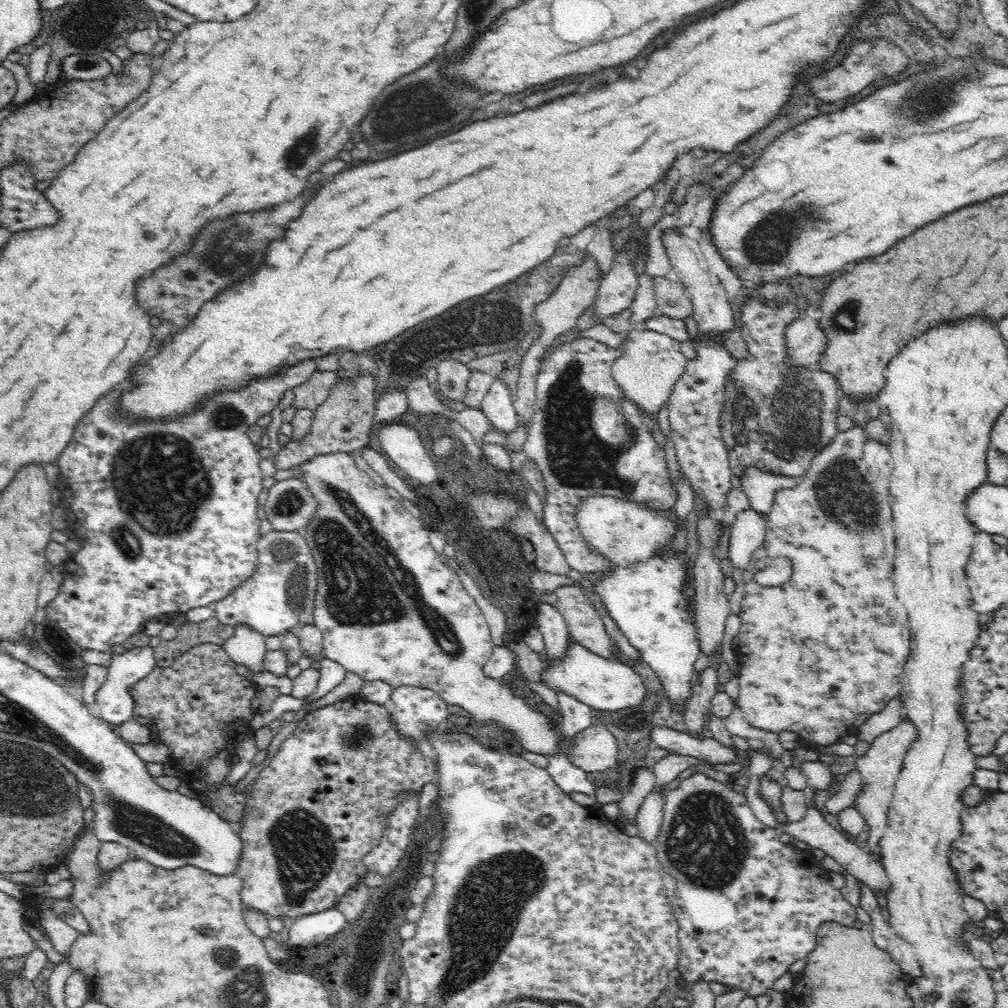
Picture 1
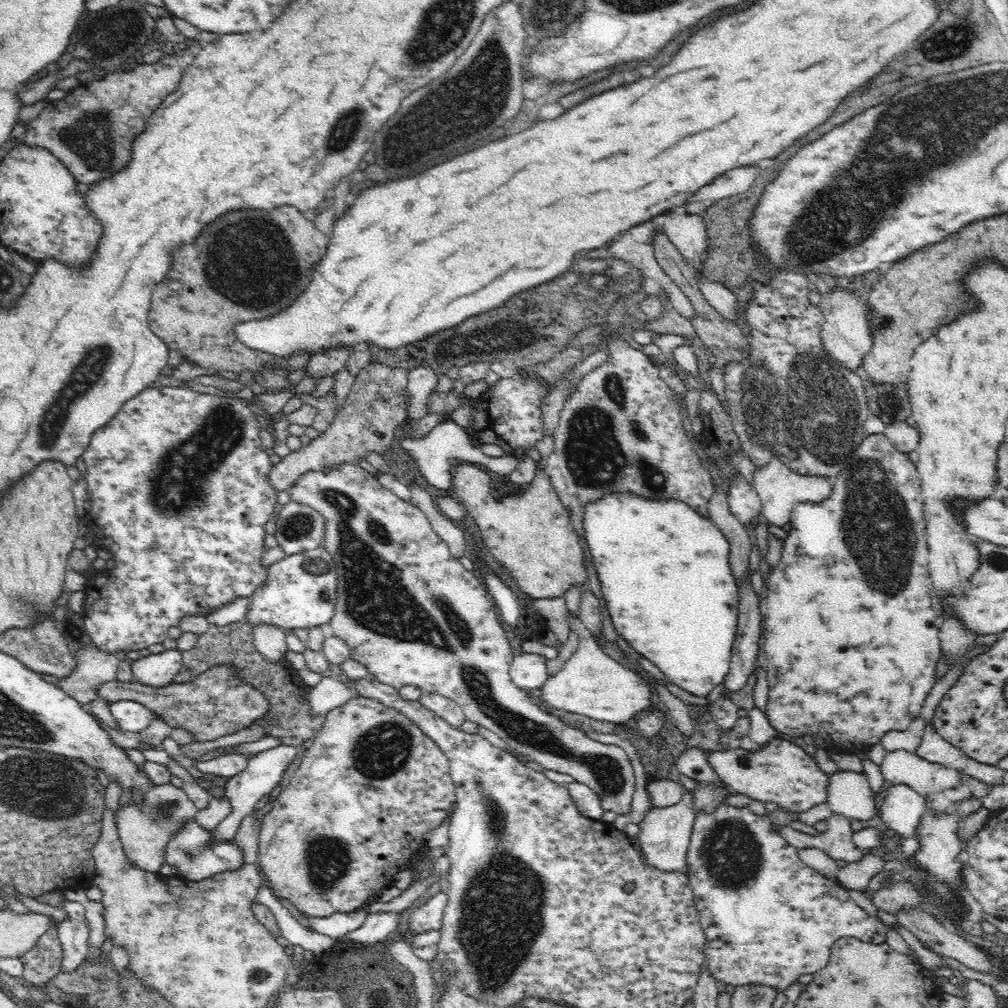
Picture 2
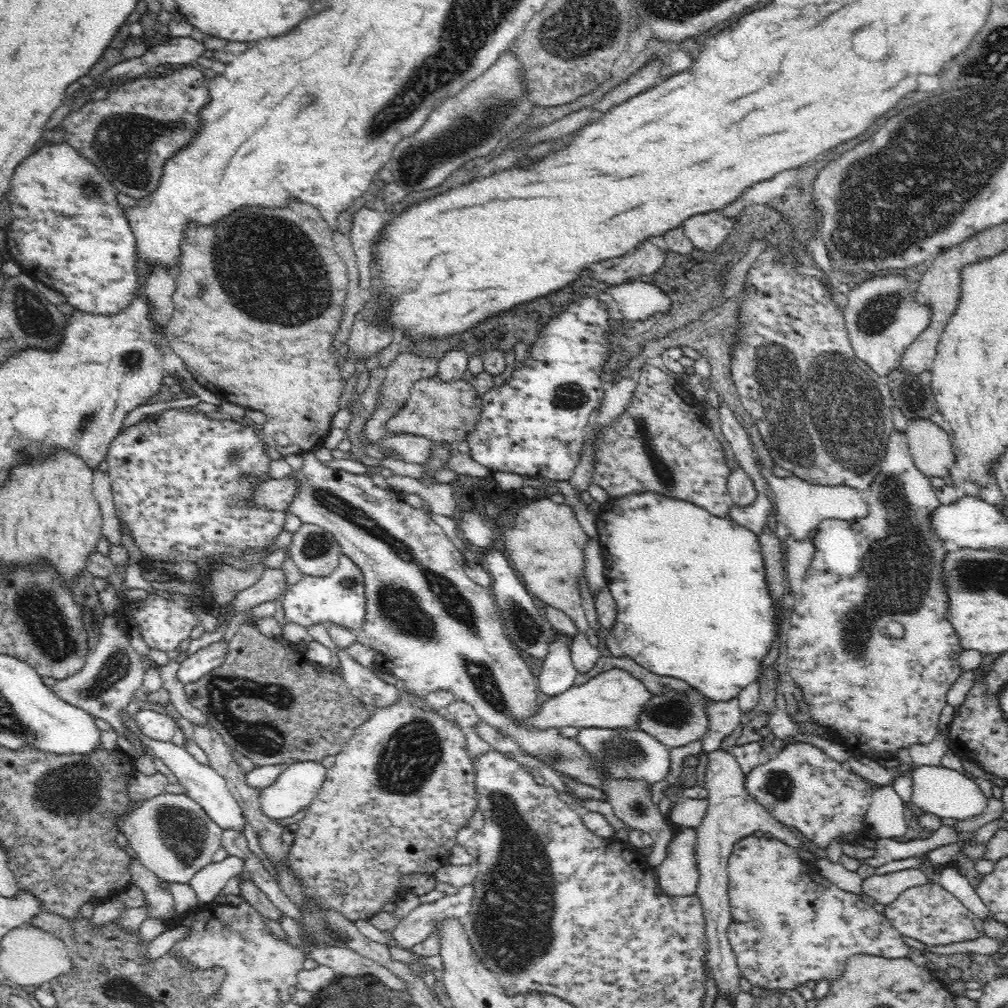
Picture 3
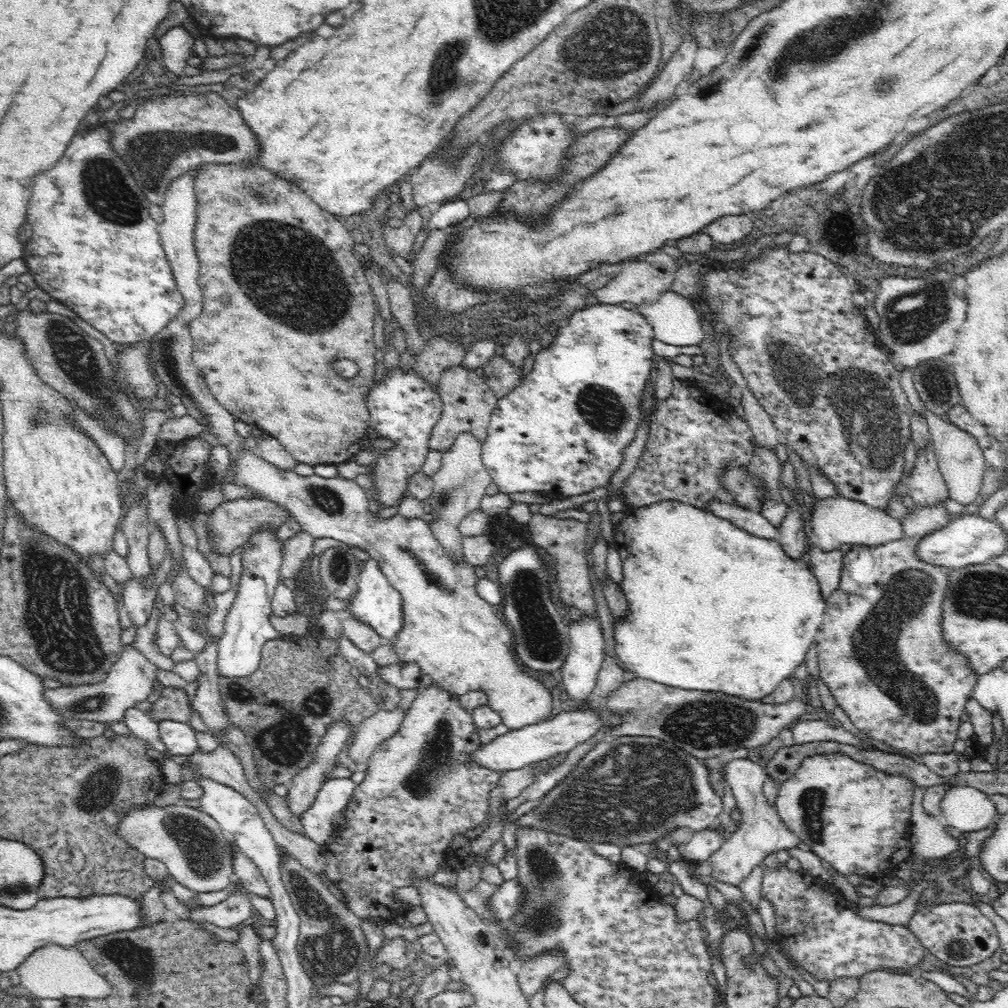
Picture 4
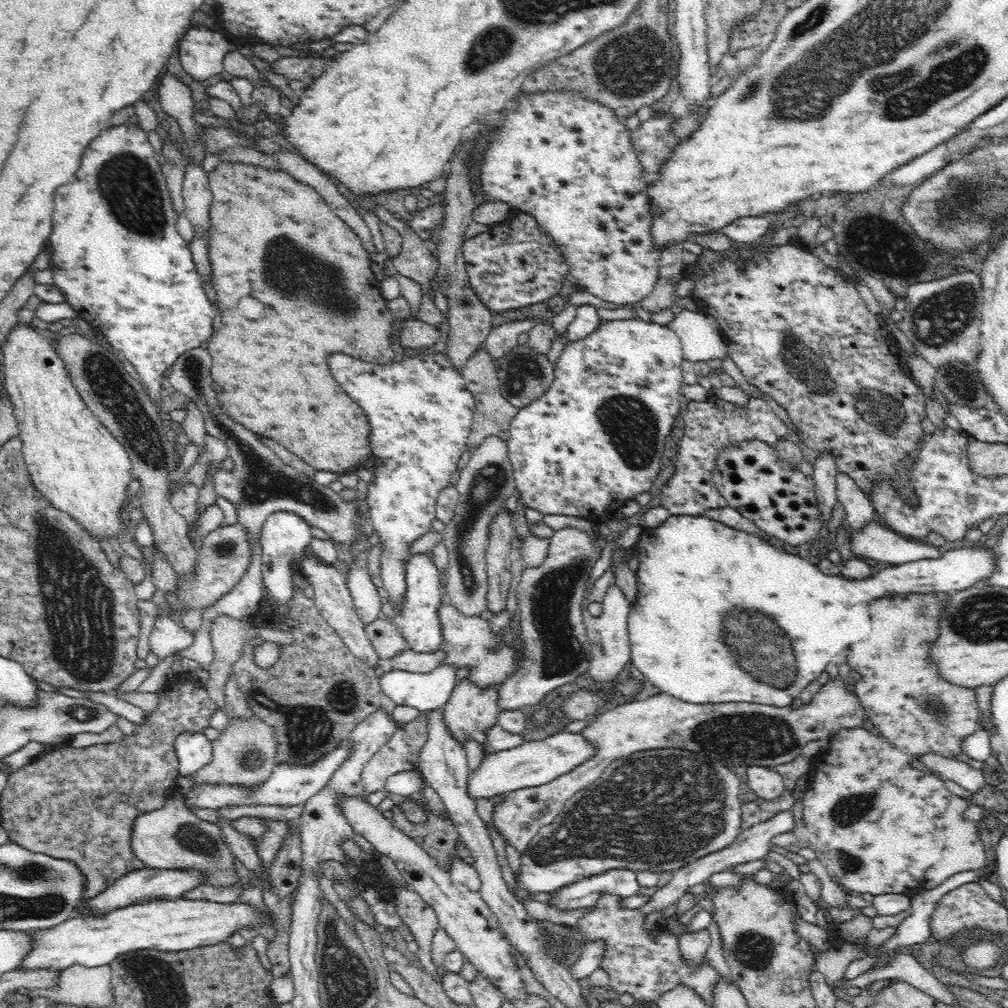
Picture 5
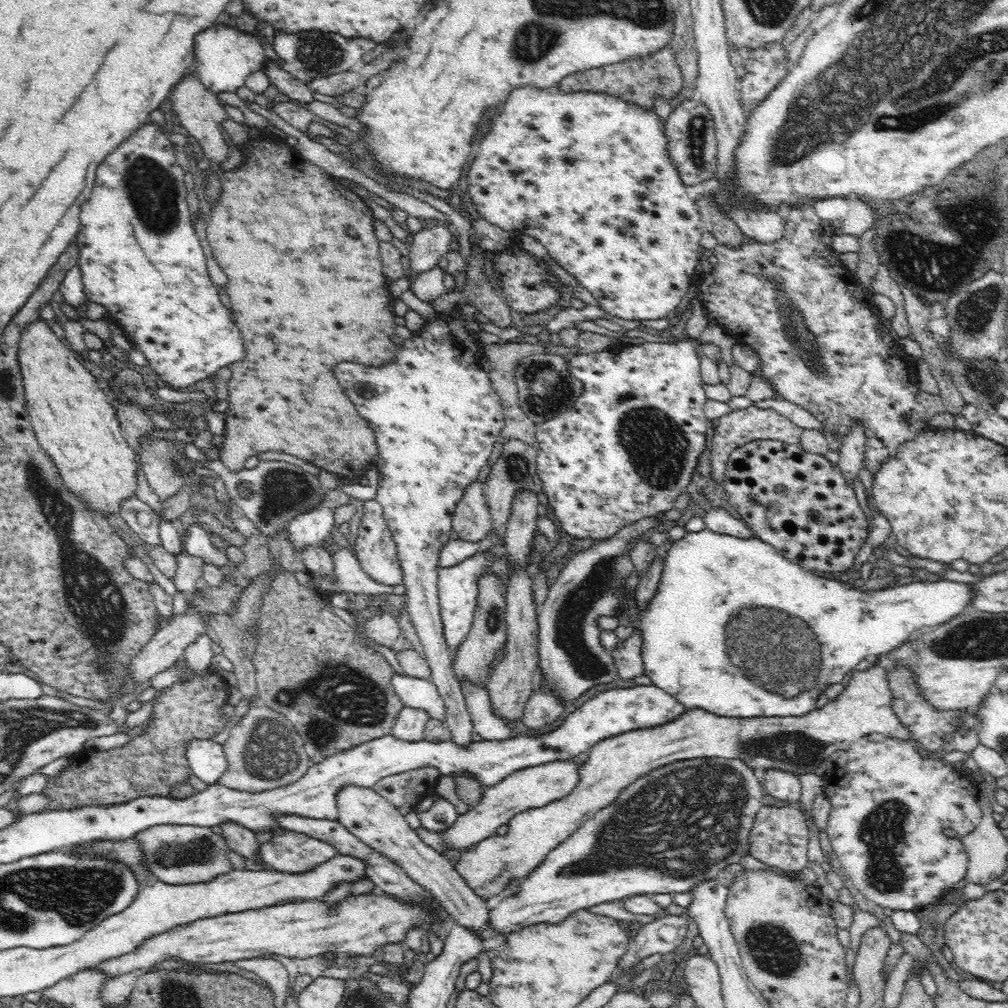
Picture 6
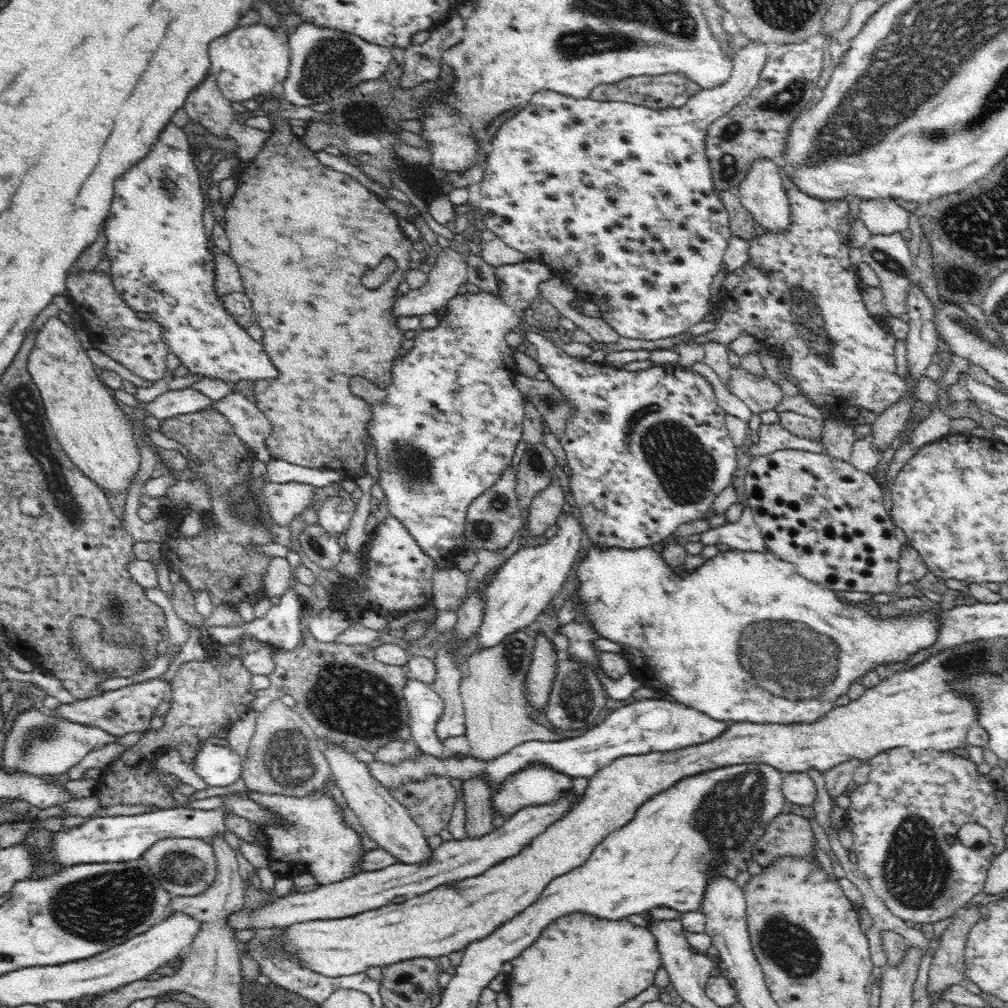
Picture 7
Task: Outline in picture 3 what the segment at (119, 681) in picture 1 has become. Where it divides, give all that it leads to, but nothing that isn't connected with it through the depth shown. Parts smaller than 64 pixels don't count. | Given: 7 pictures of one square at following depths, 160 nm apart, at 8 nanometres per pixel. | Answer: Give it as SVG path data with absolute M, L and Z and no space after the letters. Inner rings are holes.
M230 640L208 645L191 656L182 657L183 662L179 664L177 675L184 683L196 682L214 669L223 667L227 663L230 653ZM147 707L137 712L135 719L137 720L140 730L146 736L165 743L172 743L175 733L180 729L170 715L165 713L160 714Z

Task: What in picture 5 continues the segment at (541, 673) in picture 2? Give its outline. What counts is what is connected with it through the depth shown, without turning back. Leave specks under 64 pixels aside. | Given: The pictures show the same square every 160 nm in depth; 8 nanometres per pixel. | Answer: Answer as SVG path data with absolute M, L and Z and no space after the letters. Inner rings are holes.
M616 585L610 586L606 596L602 598L602 616L592 617L589 612L586 615L587 638L590 641L591 663L588 674L598 682L612 682L616 680L618 674L624 670L626 664L631 664L632 649L630 648L630 637L628 632L628 616L632 602L625 597L623 588Z

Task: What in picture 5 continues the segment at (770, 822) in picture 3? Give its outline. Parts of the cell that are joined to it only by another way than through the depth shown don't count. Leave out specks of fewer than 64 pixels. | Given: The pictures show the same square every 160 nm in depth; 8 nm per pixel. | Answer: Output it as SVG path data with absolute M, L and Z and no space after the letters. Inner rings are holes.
M749 766L745 780L748 782L748 788L756 792L761 799L777 799L786 790L784 778L768 767Z

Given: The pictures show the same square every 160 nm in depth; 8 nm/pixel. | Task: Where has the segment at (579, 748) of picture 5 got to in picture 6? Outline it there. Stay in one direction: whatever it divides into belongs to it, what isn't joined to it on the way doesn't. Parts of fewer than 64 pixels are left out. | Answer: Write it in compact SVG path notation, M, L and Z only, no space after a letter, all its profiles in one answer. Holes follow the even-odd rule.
M556 761L553 763L548 763L547 765L536 765L530 768L525 768L519 771L516 771L515 773L512 773L511 775L508 775L501 783L498 783L497 785L494 785L493 787L484 787L483 790L483 797L472 807L472 810L468 812L468 814L462 814L460 818L458 818L458 822L456 822L456 826L452 826L452 828L448 828L445 832L440 833L432 833L432 831L428 831L425 829L419 830L417 833L422 838L422 841L427 846L430 846L433 850L436 850L441 856L444 858L450 859L450 861L454 861L454 856L456 854L459 854L459 860L460 856L462 854L468 854L468 852L472 852L478 844L482 844L482 842L486 842L486 840L492 840L492 838L496 838L498 835L498 831L501 827L509 826L510 820L514 818L514 813L519 812L520 814L524 814L524 812L530 812L530 810L538 810L540 807L545 807L547 804L550 804L551 802L562 800L563 798L566 798L572 790L575 789L575 786L577 785L577 782L580 782L580 775L579 775L579 769L578 765L576 765L576 762L574 761Z

